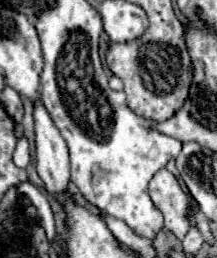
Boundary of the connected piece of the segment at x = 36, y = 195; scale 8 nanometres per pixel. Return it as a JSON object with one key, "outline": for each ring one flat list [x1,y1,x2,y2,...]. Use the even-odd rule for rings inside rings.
{"outline":[[22,182,16,188,18,188,18,194,26,196,34,204,34,208,36,208,40,220,42,220,42,226,44,226,44,230,48,234,48,240,52,242,54,236,56,236,56,226,54,226,54,214,52,214,48,198,36,186,32,186,30,182]]}

